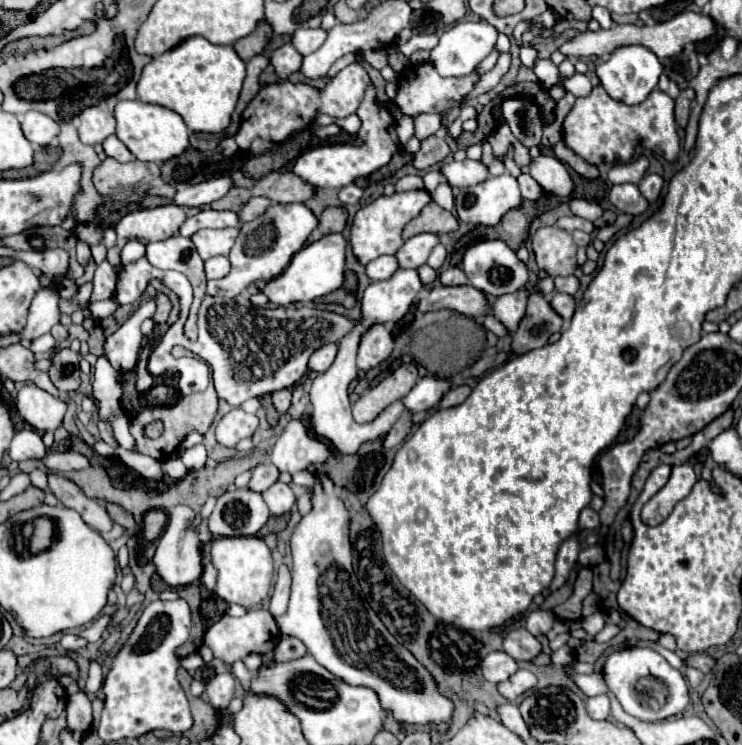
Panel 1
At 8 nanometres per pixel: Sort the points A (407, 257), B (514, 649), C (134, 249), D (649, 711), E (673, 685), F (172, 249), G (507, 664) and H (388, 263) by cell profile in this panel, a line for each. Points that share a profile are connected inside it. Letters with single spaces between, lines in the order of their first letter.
A
B
C
D E
F
G
H

